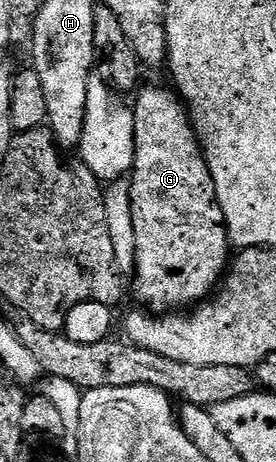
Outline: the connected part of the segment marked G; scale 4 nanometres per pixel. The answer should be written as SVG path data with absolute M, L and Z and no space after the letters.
M146 85L135 94L136 105L132 109L136 136L136 154L130 172L137 247L134 278L136 297L144 304L141 306L147 307L153 314L168 315L203 302L221 284L230 265L230 242L222 207L216 198L214 179L200 149L192 120L188 118L188 110L171 88Z

